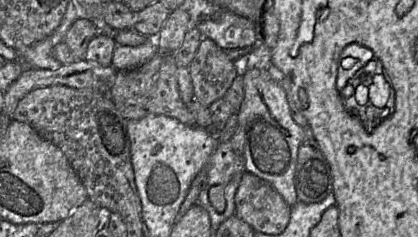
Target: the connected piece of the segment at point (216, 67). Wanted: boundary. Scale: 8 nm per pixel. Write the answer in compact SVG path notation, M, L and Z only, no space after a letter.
M203 38L188 67L195 99L209 106L225 96L237 76L234 62L210 38Z

